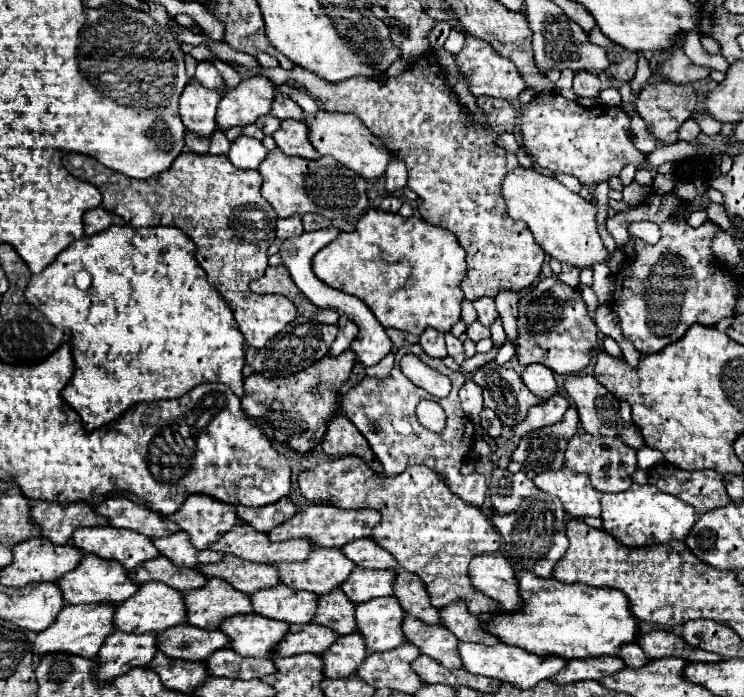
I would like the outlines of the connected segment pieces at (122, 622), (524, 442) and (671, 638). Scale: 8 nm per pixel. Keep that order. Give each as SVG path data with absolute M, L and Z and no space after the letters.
M156 581L140 585L140 589L128 601L116 607L116 629L124 633L160 633L186 621L188 621L188 609L184 603L184 595L172 589L170 585Z
M570 407L560 423L524 435L510 459L522 463L526 469L534 469L536 473L544 473L548 469L562 469L566 445L576 433L576 425L578 415L576 409Z
M650 631L644 633L638 641L636 641L644 653L650 659L660 659L660 657L684 657L686 661L720 661L722 657L710 651L704 651L700 647L690 647L684 643L684 639L672 631Z

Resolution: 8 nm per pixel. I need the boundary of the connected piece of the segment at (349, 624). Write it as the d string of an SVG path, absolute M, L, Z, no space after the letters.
M340 589L326 593L320 599L320 613L316 613L316 623L334 629L340 635L356 631L356 603L352 603Z

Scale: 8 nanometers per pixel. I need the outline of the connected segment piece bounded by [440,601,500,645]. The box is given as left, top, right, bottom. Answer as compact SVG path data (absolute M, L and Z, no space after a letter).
M454 601L452 605L446 605L442 611L442 625L446 625L460 641L468 643L486 643L486 645L498 645L500 639L492 633L488 633L478 617L474 617L468 611L466 601Z

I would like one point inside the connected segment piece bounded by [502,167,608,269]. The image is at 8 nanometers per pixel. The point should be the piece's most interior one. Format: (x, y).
(564, 224)

